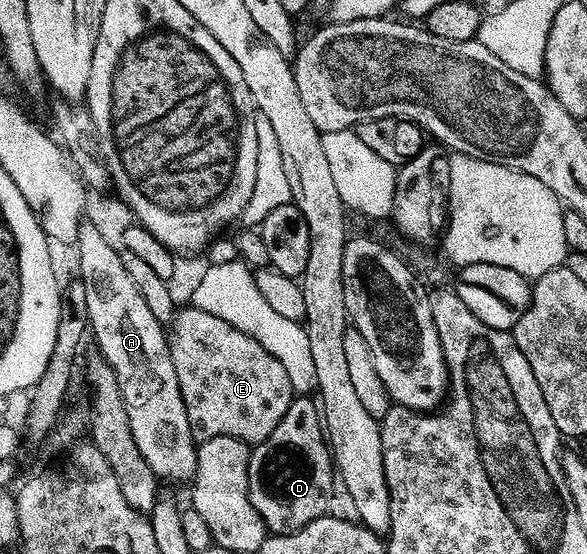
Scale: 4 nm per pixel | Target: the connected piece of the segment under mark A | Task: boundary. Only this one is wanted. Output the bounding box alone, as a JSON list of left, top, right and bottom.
[77,222,197,482]

